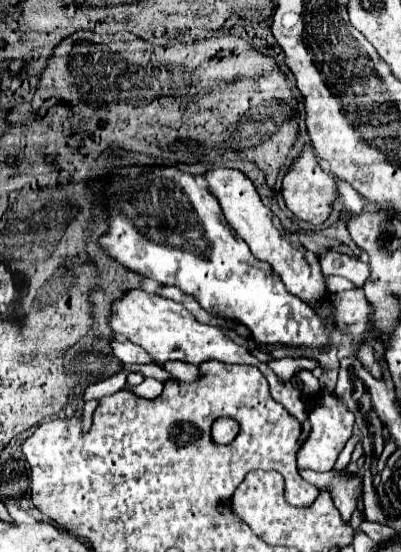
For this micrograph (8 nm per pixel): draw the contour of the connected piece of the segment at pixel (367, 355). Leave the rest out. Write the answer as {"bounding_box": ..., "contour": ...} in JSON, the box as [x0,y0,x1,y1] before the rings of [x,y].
{"bounding_box":[357,345,381,379],"contour":[[[363,345],[363,347],[359,349],[359,355],[357,355],[357,357],[359,357],[361,363],[371,371],[373,377],[377,377],[377,379],[381,377],[381,367],[379,367],[379,363],[377,363],[375,357],[373,357],[373,349],[371,349],[371,347],[365,347],[365,345]]]}

